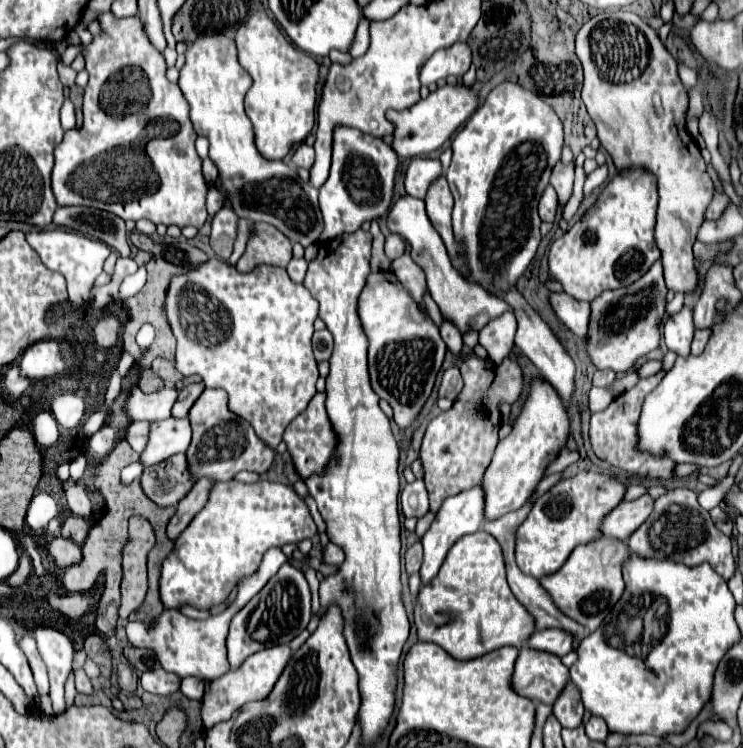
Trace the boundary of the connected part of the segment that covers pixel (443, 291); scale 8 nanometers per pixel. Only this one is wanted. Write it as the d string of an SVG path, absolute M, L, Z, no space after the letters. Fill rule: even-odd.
M401 196L399 200L395 200L395 204L389 210L387 226L391 232L397 232L411 242L413 246L411 256L423 268L427 276L427 288L431 298L437 302L443 318L453 322L461 330L461 334L467 334L471 330L479 332L489 320L501 316L503 312L513 312L513 308L505 300L501 300L499 296L487 294L477 284L465 282L465 278L453 268L441 236L437 234L437 230L431 226L427 218L424 200L413 198L413 196Z

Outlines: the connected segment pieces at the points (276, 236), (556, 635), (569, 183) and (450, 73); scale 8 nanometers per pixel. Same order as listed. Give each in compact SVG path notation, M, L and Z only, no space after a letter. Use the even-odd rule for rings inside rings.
M251 222L251 236L247 242L247 250L239 258L237 270L249 272L257 264L271 264L285 268L289 260L291 260L291 240L285 238L275 226Z
M537 630L529 636L525 646L555 654L561 658L567 652L571 652L571 644L573 644L573 638L565 630Z
M573 162L571 164L557 164L551 174L551 186L559 194L559 202L565 204L573 192Z
M453 44L447 50L437 50L421 68L421 84L429 86L437 80L461 78L471 66L471 50L467 44Z

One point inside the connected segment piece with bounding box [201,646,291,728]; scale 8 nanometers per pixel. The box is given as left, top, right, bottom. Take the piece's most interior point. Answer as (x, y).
(252, 681)

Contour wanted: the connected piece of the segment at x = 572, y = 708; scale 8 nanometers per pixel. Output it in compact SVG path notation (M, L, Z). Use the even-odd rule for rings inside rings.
M571 680L557 696L557 702L553 704L553 714L563 728L575 728L581 724L581 718L583 718L581 692L577 690L577 686L573 686Z

